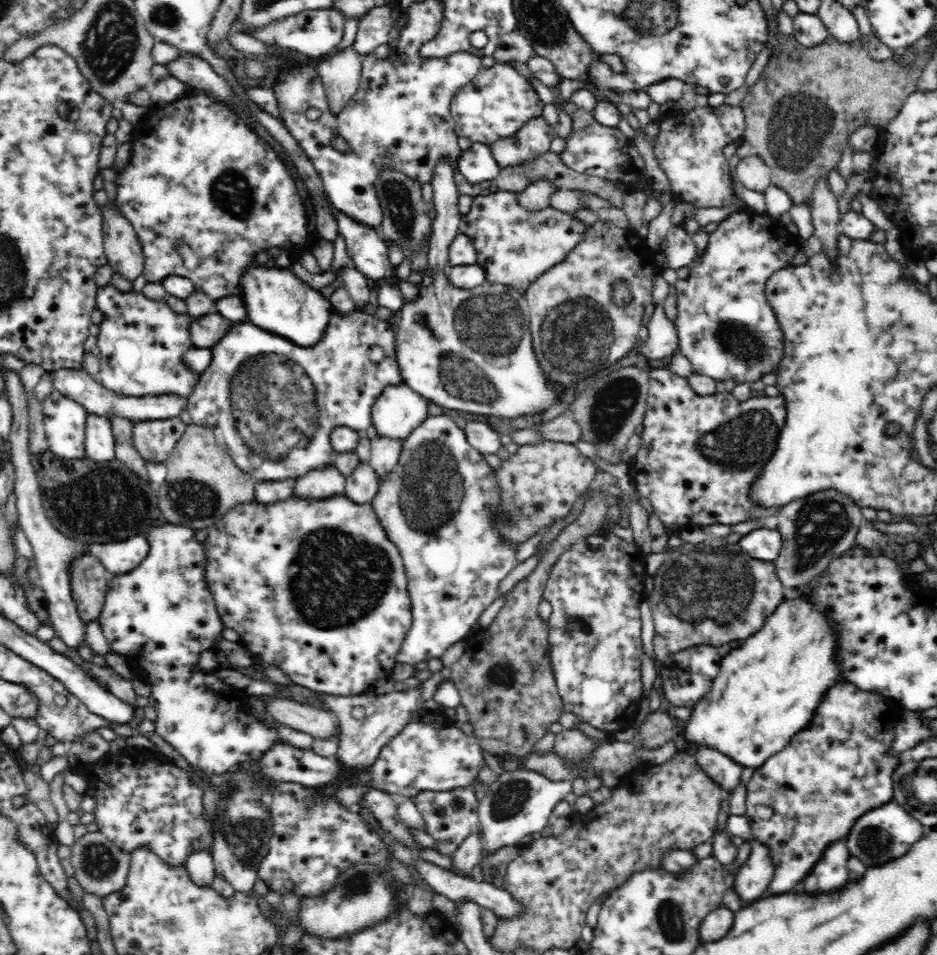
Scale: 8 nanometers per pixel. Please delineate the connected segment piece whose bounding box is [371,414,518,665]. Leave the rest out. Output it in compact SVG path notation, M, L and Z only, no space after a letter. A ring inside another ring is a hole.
M428 415L403 440L398 464L379 483L371 505L386 536L398 550L404 563L408 596L411 600L412 622L402 642L397 662L416 665L431 658L440 658L449 646L465 640L478 617L494 602L498 584L518 564L517 545L503 536L497 518L500 517L501 487L496 470L485 461L468 441L464 429L447 415Z

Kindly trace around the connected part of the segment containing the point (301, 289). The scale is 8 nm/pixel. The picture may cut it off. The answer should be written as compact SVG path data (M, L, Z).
M250 264L241 274L239 282L250 323L284 336L302 348L310 348L321 342L328 330L329 320L334 316L330 299L314 290L298 278L290 268L271 267L268 264Z

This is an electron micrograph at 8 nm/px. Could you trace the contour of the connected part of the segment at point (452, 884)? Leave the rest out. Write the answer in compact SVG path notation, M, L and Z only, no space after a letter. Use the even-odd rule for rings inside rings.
M416 858L413 862L418 875L438 894L444 894L450 900L469 900L479 904L484 909L490 909L498 917L513 917L521 915L525 906L520 904L509 892L498 889L482 880L470 877L460 877L440 866Z

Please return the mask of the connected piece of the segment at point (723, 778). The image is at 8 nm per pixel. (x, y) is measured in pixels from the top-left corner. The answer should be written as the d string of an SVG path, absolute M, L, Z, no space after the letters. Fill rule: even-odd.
M696 746L696 749L697 763L718 786L721 786L724 793L738 788L744 766L738 764L727 754L722 754L719 750L707 746Z

